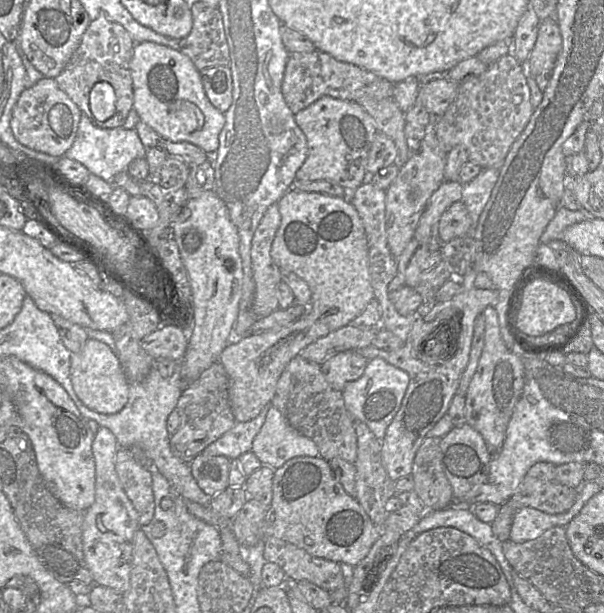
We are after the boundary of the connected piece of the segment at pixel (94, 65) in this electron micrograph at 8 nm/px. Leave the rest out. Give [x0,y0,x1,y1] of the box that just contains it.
[54,16,135,129]

